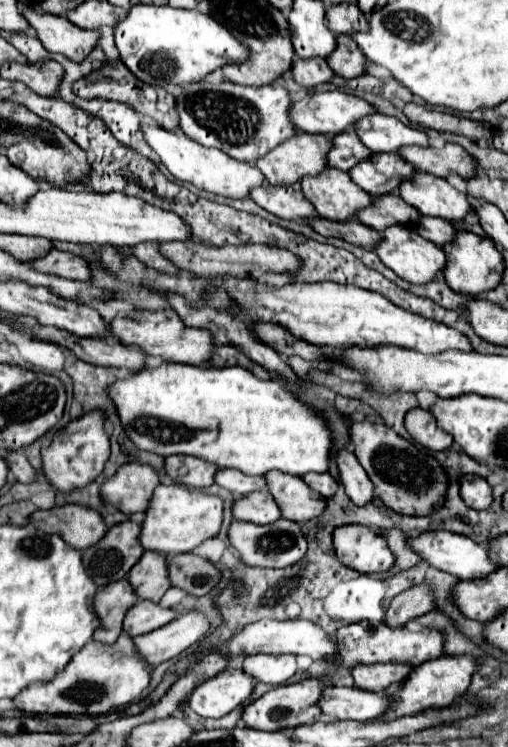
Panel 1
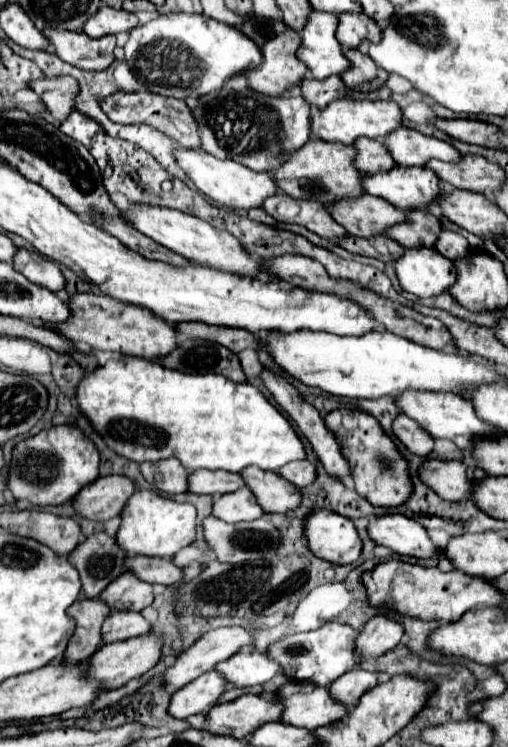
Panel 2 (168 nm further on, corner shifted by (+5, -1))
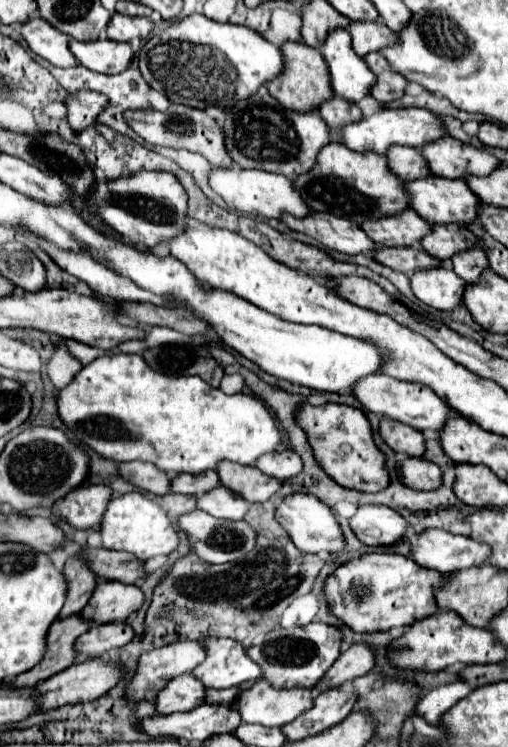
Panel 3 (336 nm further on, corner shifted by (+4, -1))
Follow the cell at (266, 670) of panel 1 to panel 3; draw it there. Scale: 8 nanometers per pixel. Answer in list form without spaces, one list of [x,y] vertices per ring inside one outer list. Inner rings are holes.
[[[203,638],[207,658],[191,674],[205,688],[233,688],[247,680],[261,678],[261,668],[245,654],[243,646],[231,638]]]

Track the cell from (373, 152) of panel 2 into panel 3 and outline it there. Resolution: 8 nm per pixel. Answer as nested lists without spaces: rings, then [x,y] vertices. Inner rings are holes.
[[[391,146],[387,152],[389,168],[399,174],[403,182],[419,180],[425,176],[431,176],[431,170],[427,166],[427,160],[421,156],[419,148],[409,146]]]

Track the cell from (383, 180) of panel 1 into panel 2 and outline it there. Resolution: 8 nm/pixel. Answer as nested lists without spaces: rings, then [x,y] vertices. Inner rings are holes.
[[[392,166],[390,172],[378,172],[362,178],[364,192],[380,196],[394,206],[408,210],[414,206],[428,206],[438,198],[438,176],[428,168]]]

